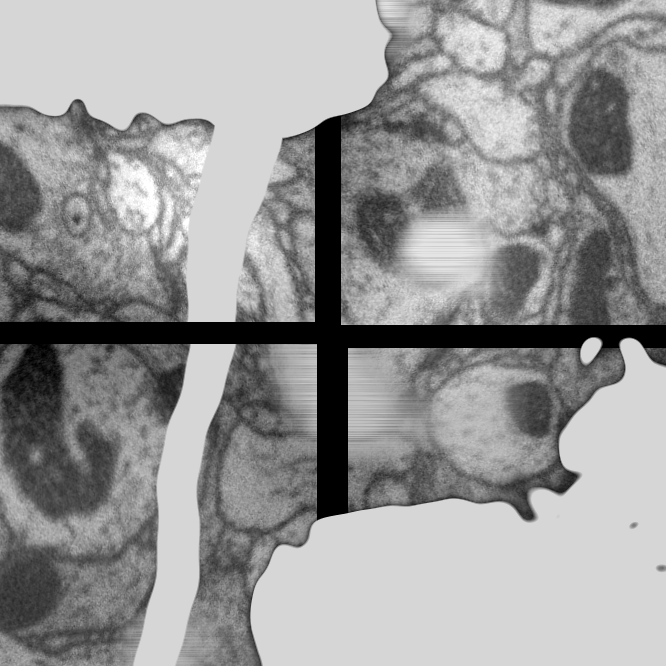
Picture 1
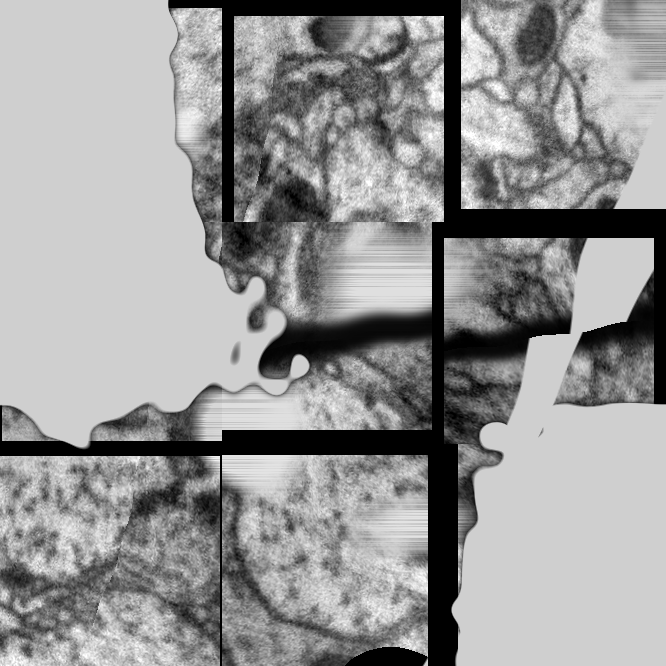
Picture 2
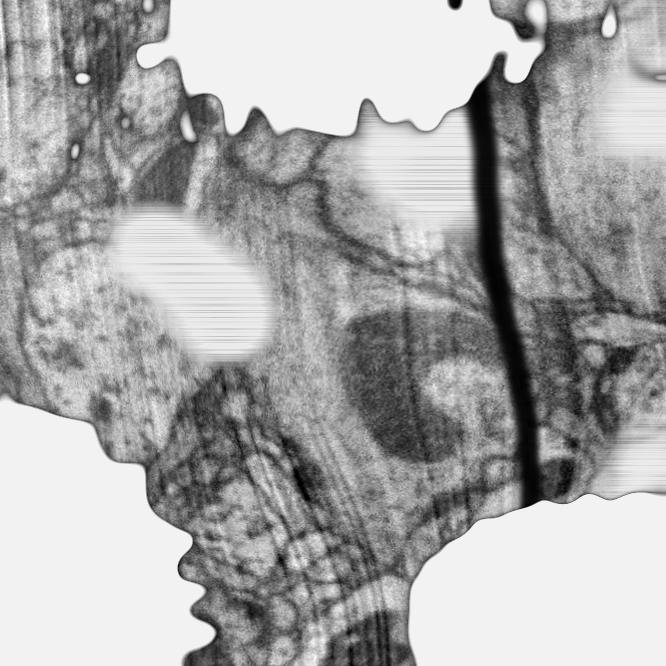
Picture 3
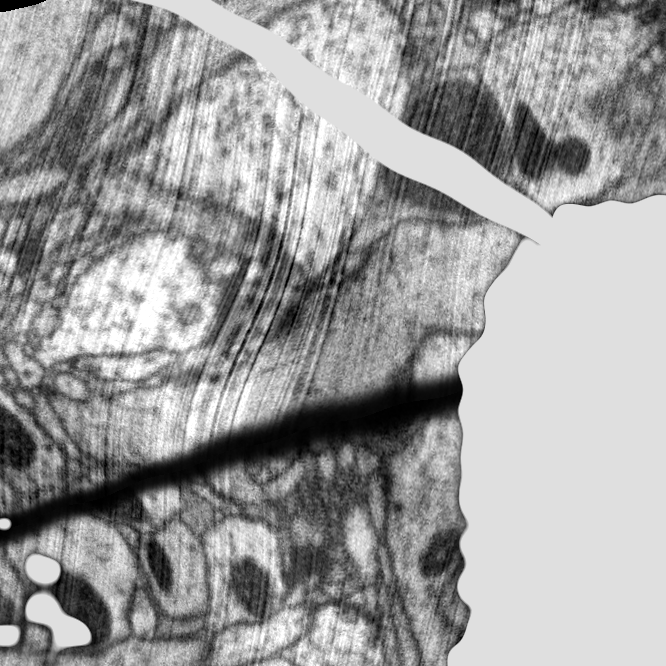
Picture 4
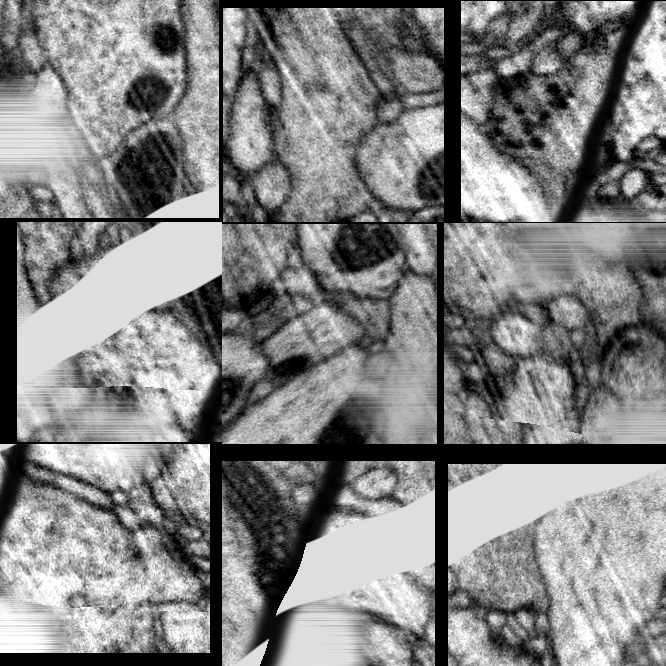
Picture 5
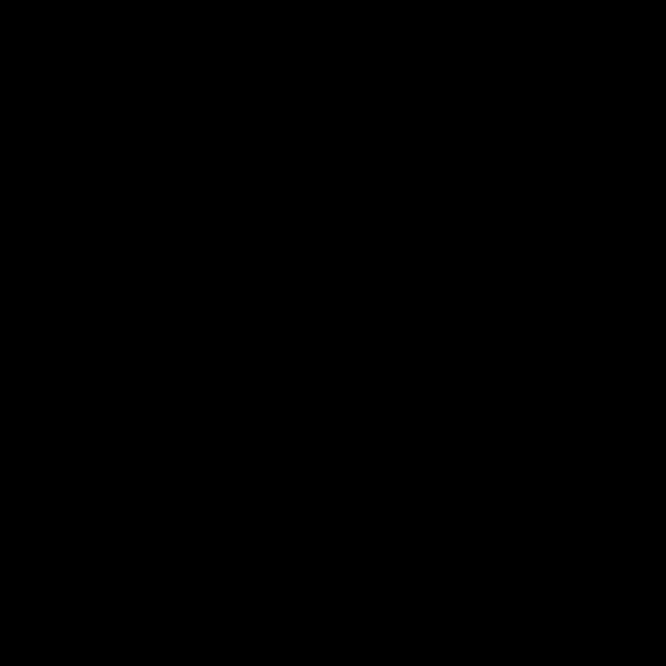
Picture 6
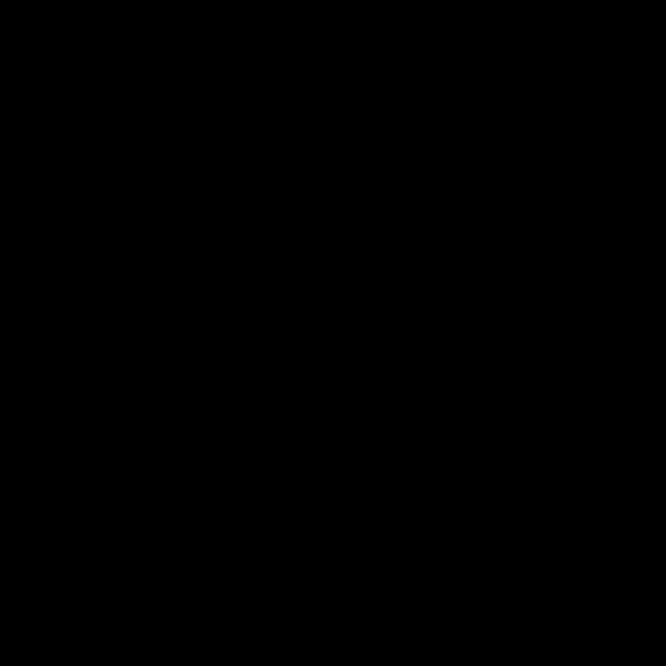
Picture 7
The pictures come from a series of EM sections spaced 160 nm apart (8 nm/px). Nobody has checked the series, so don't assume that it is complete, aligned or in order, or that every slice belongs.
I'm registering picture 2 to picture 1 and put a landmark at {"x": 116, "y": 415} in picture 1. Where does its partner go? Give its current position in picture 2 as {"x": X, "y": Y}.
{"x": 330, "y": 472}

